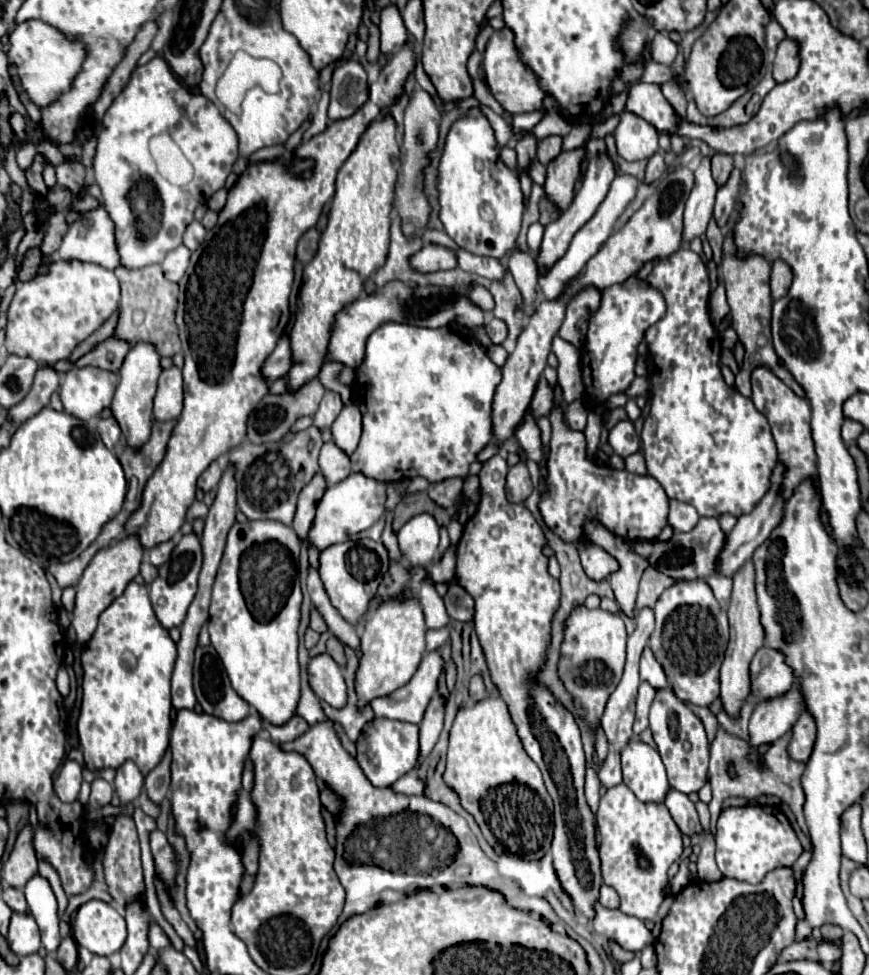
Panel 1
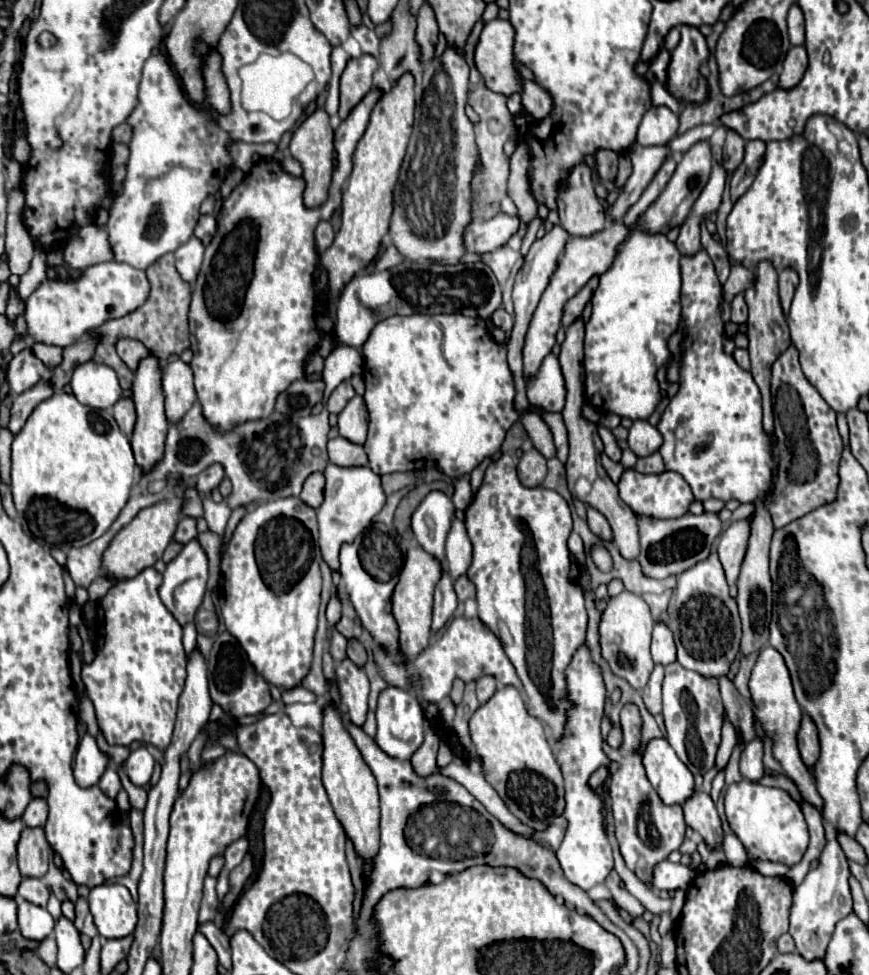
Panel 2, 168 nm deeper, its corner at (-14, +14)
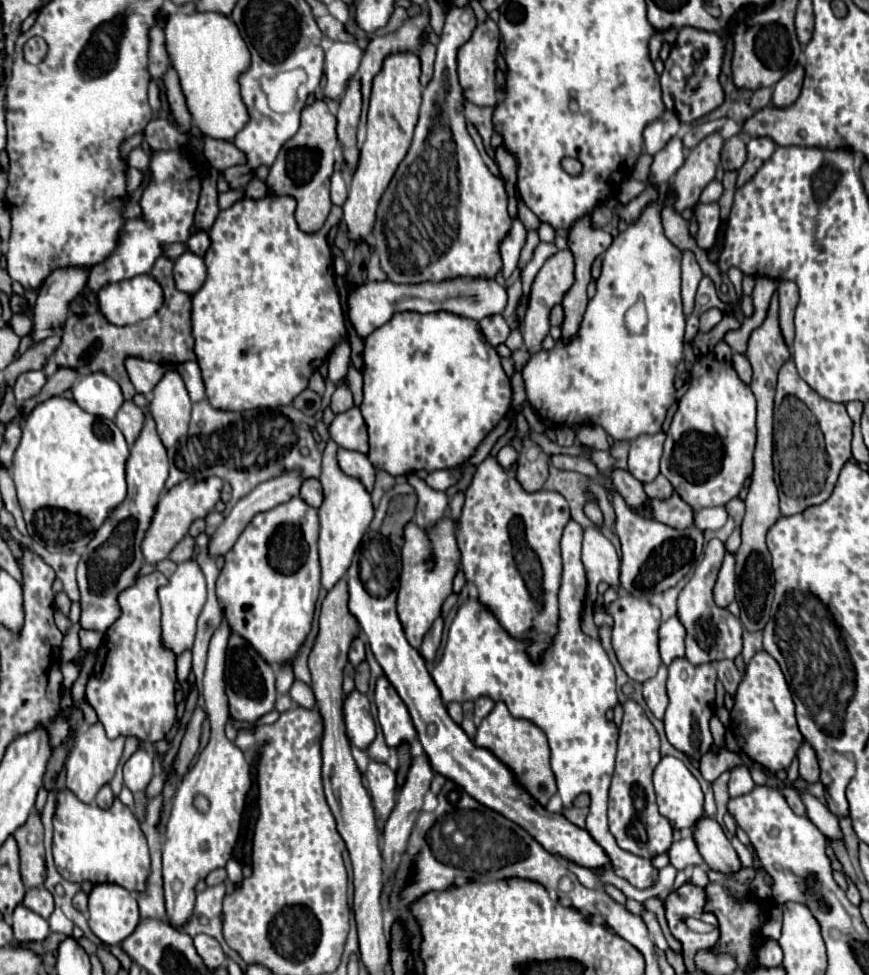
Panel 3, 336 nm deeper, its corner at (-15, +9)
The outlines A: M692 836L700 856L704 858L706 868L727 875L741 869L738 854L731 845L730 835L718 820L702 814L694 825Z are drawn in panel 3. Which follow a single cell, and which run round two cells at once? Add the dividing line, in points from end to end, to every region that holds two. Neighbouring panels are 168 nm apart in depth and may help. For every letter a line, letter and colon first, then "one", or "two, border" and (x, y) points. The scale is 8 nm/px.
A: one

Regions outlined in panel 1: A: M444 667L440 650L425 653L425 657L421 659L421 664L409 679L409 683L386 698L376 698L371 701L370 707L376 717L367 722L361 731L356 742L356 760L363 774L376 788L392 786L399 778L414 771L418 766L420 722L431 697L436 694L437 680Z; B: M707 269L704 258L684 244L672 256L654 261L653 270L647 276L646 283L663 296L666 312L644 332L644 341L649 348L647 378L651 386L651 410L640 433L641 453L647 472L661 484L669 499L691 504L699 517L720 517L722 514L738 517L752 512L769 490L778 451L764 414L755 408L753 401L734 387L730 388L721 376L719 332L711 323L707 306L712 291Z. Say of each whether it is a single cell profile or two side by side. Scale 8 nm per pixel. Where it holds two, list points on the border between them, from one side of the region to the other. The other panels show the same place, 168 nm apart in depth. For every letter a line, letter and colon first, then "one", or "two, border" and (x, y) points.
A: two, border (376, 717), (385, 717), (401, 722), (407, 721), (419, 725)
B: one

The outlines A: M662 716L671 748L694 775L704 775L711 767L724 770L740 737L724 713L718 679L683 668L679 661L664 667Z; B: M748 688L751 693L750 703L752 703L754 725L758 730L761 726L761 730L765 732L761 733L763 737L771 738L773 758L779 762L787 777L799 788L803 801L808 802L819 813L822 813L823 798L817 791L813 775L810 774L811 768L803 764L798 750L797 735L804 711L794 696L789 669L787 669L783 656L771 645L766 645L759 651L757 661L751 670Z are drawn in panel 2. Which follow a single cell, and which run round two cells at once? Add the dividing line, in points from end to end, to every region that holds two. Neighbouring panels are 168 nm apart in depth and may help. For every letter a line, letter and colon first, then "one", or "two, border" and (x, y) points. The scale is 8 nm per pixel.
A: two, border (724, 714), (720, 730), (720, 742), (715, 755), (715, 765)
B: one

